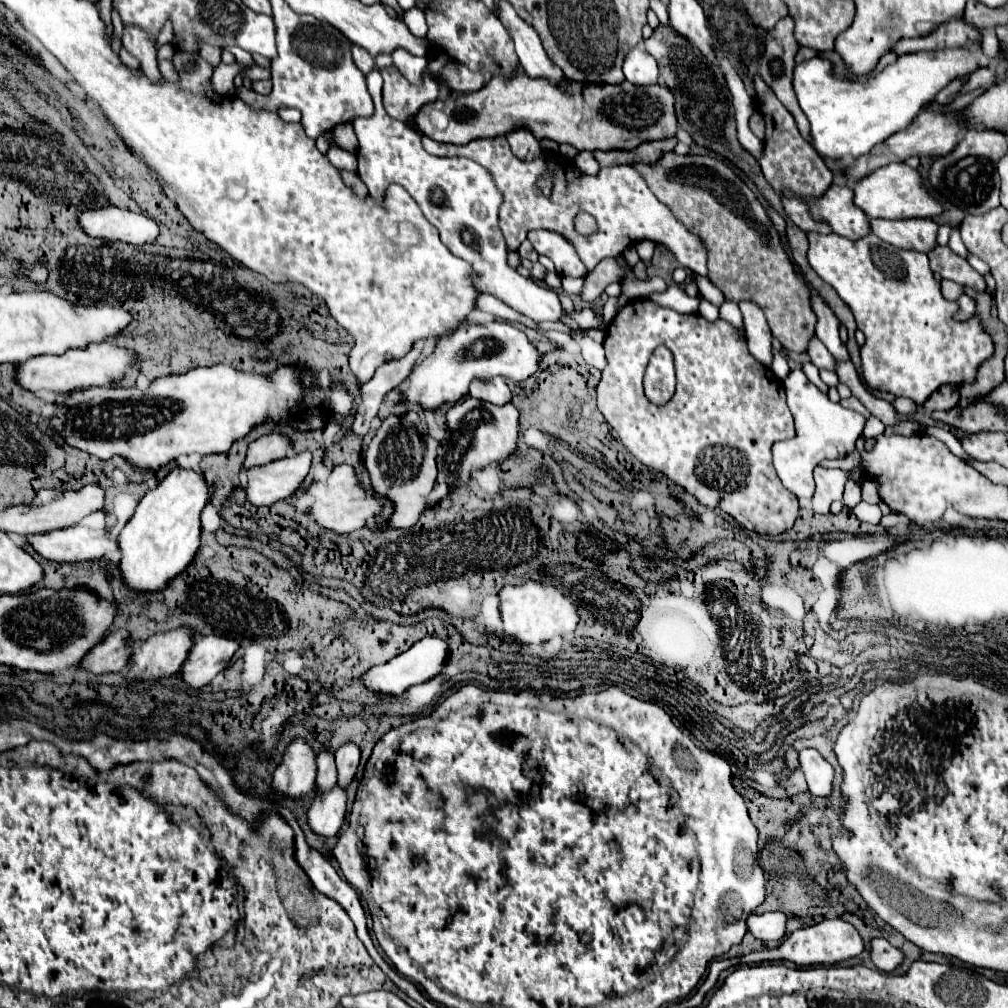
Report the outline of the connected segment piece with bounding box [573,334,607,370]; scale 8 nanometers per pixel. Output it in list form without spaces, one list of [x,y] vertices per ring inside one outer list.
[[[573,334],[573,336],[575,336],[575,340],[577,340],[579,346],[581,346],[583,358],[585,358],[591,366],[595,366],[597,370],[603,370],[603,368],[607,366],[607,358],[605,358],[605,348],[603,348],[603,344],[591,340],[589,336],[581,336],[581,334]]]

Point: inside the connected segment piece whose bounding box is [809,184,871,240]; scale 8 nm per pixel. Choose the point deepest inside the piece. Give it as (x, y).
(836, 206)

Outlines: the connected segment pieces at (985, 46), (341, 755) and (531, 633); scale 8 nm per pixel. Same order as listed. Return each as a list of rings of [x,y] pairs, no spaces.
[[[983,28],[982,34],[981,47],[983,52],[991,58],[996,58],[999,55],[999,40],[994,28]]]
[[[343,744],[335,752],[337,786],[343,786],[343,790],[347,790],[347,786],[355,778],[355,772],[357,772],[357,766],[359,766],[359,758],[361,758],[361,752],[359,752],[359,748],[355,744]]]
[[[533,580],[521,586],[505,586],[499,592],[499,610],[503,632],[515,638],[519,644],[543,644],[555,636],[567,636],[575,630],[579,622],[577,608],[561,590]]]

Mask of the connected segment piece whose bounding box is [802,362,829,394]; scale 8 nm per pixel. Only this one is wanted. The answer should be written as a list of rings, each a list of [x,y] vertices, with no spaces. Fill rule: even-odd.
[[[807,362],[803,365],[802,368],[803,372],[805,373],[805,375],[807,376],[808,380],[815,384],[815,386],[817,386],[817,388],[819,388],[819,390],[821,390],[822,392],[825,392],[825,394],[827,394],[827,392],[829,392],[829,386],[827,386],[820,378],[820,374],[819,374],[819,369],[812,364],[811,362]]]

